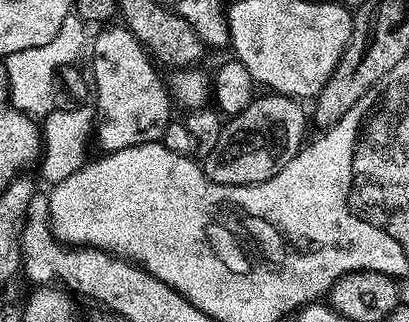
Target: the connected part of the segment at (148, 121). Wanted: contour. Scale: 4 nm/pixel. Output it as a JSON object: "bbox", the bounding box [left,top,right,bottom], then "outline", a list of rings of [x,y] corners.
{"bbox":[89,25,173,153],"outline":[[[111,25],[100,31],[103,32],[96,39],[94,36],[89,47],[93,95],[96,95],[93,110],[97,139],[99,135],[98,150],[103,153],[120,151],[133,145],[162,140],[166,127],[173,122],[173,100],[164,76],[162,79],[155,72],[156,64],[132,31],[122,25]]]}

